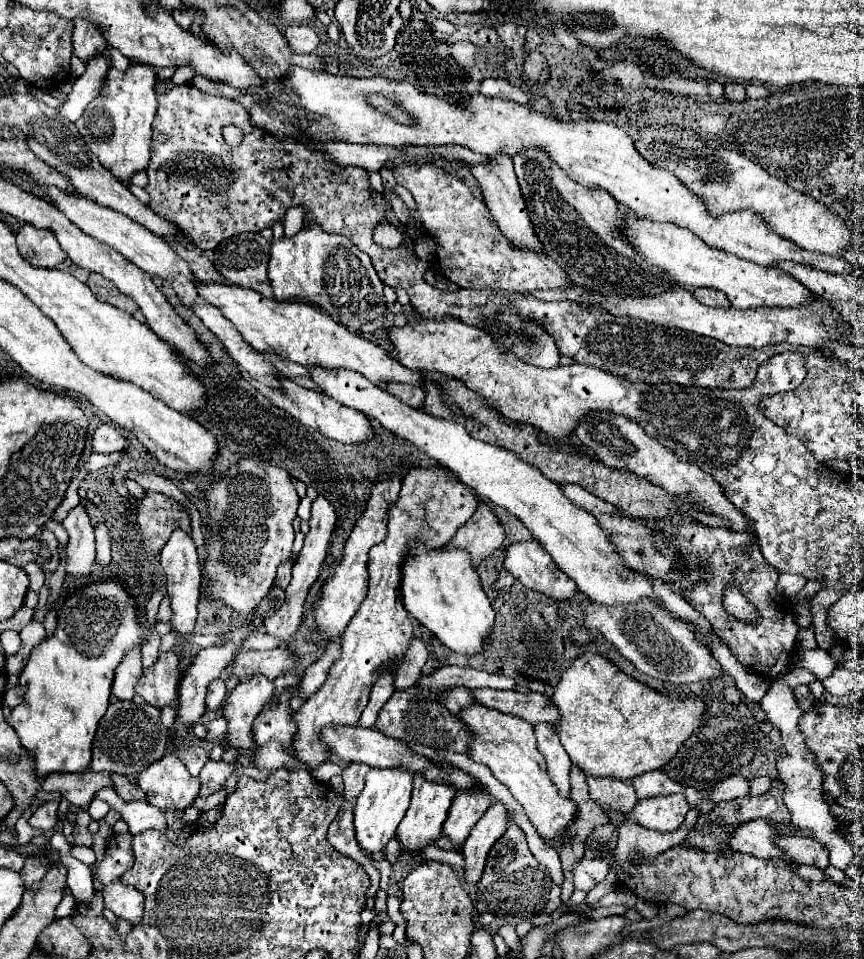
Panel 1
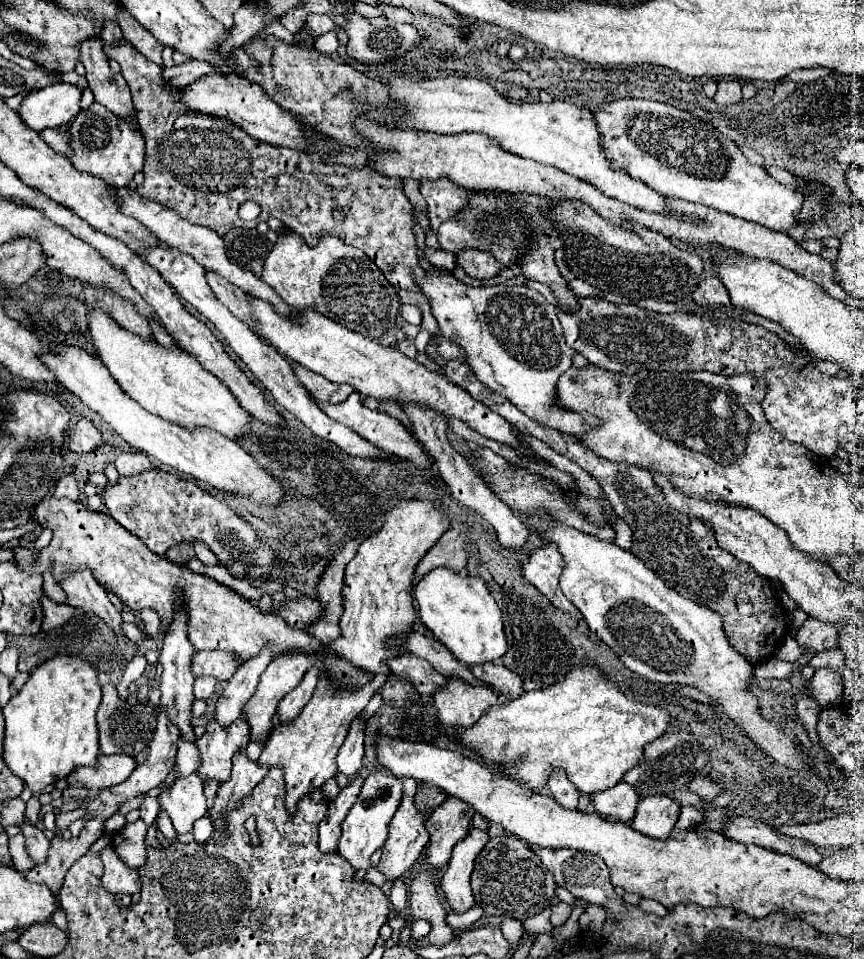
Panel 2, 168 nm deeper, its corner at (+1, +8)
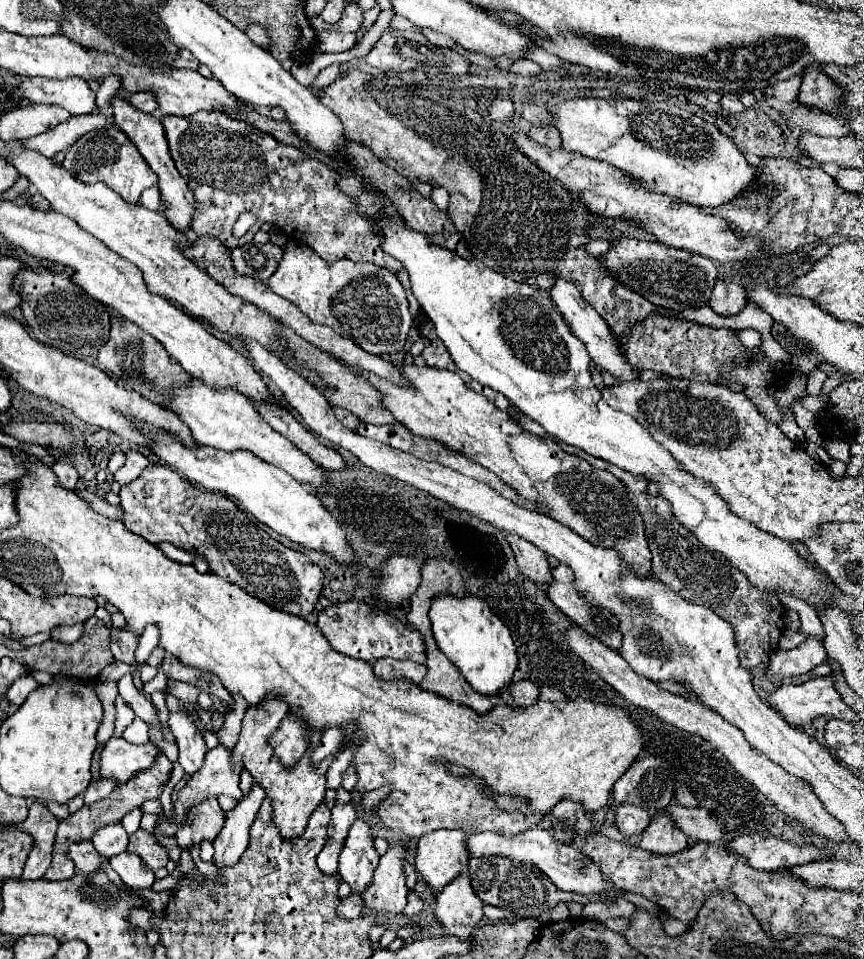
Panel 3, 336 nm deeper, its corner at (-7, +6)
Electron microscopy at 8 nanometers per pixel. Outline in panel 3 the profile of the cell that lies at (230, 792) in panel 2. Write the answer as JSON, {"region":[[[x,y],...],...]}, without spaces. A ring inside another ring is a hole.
{"region":[[[258,784],[252,786],[252,792],[246,794],[242,800],[238,800],[236,808],[226,812],[226,826],[222,828],[222,834],[214,840],[214,856],[212,862],[218,868],[234,866],[242,852],[248,846],[248,832],[256,818],[258,808],[262,806],[266,794],[262,794],[262,788]]]}

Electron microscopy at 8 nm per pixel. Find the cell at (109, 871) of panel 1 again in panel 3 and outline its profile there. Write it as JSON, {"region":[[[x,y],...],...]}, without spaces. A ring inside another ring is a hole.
{"region":[[[138,830],[130,836],[130,844],[128,844],[128,850],[138,854],[152,870],[156,868],[164,868],[168,864],[168,850],[156,840],[156,836],[144,832],[144,830]]]}

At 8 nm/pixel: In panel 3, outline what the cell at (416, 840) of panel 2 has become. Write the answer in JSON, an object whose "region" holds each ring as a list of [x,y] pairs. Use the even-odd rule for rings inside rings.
{"region":[[[390,846],[390,850],[380,858],[380,864],[374,872],[374,882],[370,890],[362,894],[362,902],[370,912],[390,916],[404,910],[408,894],[402,870],[404,858],[406,850],[402,846]]]}

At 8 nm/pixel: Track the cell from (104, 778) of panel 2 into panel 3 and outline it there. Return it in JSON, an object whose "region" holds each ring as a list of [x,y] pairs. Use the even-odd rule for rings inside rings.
{"region":[[[110,738],[102,750],[100,774],[102,774],[102,778],[114,776],[114,778],[118,778],[118,784],[124,784],[136,772],[150,768],[154,764],[158,752],[160,750],[152,742],[136,746],[136,744],[126,742],[124,738]]]}

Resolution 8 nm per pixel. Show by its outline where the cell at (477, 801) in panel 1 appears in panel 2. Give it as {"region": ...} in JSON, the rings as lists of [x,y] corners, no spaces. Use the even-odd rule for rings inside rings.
{"region":[[[448,796],[426,820],[426,830],[430,832],[430,844],[426,846],[428,862],[434,868],[444,868],[450,860],[452,848],[460,842],[468,830],[474,816],[474,808],[466,802],[458,802],[458,798]]]}

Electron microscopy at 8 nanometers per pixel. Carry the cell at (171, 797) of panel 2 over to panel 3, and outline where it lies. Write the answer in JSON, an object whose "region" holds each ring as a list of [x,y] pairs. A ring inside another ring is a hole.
{"region":[[[208,798],[202,802],[202,806],[196,806],[196,810],[190,810],[190,814],[186,814],[186,826],[182,826],[176,834],[180,848],[190,850],[192,846],[200,846],[204,840],[214,842],[224,826],[224,820],[226,816],[218,806],[218,800]]]}

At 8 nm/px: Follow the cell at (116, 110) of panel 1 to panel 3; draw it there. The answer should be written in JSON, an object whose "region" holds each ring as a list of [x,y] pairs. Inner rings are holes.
{"region":[[[116,126],[100,130],[100,132],[90,132],[82,140],[78,140],[74,146],[70,146],[66,152],[66,158],[62,162],[62,168],[84,184],[104,182],[114,192],[118,192],[122,196],[122,200],[128,204],[138,204],[142,190],[158,184],[156,174],[150,170],[150,166],[146,166],[144,158],[136,150],[136,146]]]}

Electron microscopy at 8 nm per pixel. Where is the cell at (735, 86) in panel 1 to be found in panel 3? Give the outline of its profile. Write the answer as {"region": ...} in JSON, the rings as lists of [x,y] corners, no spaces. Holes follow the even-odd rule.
{"region":[[[724,94],[724,96],[722,96],[722,106],[724,106],[728,112],[742,112],[742,110],[744,110],[744,104],[740,102],[738,94]]]}

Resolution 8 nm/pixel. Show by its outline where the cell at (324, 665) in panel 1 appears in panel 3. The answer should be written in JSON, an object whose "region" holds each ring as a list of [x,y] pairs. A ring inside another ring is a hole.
{"region":[[[288,714],[280,722],[278,732],[274,732],[268,740],[274,750],[274,758],[278,758],[282,766],[292,768],[308,748],[308,732],[310,730],[306,728],[304,720]]]}

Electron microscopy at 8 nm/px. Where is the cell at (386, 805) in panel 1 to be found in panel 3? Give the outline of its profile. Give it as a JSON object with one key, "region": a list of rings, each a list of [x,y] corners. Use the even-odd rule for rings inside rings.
{"region":[[[356,820],[338,862],[338,874],[350,886],[352,894],[362,894],[372,884],[378,860],[380,854],[372,844],[372,826],[368,820]]]}

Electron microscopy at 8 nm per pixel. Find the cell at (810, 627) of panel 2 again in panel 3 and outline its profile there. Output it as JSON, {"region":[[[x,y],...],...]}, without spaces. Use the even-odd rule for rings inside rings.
{"region":[[[810,636],[802,646],[794,650],[776,650],[766,666],[768,680],[784,680],[808,674],[814,666],[826,662],[826,650],[820,638]]]}

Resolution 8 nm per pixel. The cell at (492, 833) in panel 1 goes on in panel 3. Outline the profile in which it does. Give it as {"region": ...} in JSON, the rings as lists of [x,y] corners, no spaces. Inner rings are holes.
{"region":[[[462,874],[462,878],[444,886],[444,890],[436,896],[434,916],[446,936],[468,940],[484,916],[482,906],[484,902],[474,894],[468,874]]]}

